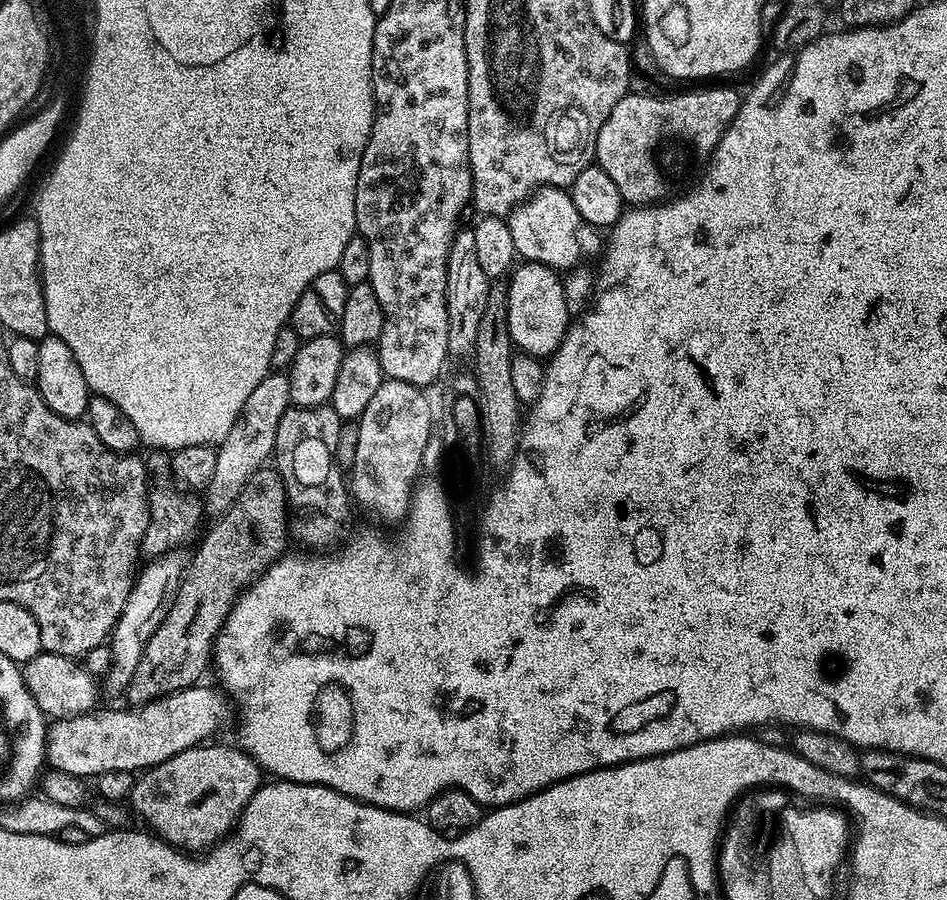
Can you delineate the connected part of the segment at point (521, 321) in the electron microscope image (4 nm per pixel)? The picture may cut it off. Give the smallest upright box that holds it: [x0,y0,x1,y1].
[507,263,570,357]

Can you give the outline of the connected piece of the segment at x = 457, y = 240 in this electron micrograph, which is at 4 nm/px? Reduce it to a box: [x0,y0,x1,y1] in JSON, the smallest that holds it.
[447,229,491,359]

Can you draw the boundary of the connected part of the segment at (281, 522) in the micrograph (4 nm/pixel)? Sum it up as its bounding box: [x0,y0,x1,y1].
[126,467,290,706]

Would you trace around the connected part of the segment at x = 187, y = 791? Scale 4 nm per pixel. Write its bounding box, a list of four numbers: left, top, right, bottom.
[127,742,264,854]

